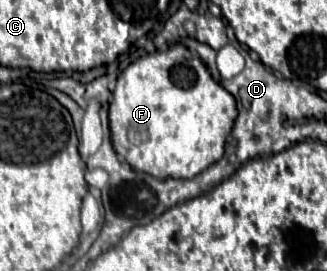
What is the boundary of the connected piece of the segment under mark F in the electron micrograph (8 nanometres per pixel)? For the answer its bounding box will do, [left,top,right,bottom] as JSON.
[109,44,235,180]

